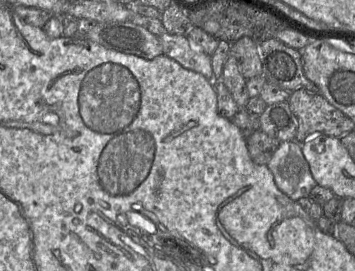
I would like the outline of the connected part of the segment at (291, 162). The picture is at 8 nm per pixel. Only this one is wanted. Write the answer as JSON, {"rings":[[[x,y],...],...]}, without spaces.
{"rings":[[[296,140],[280,143],[267,166],[277,187],[294,201],[308,197],[317,185]]]}

